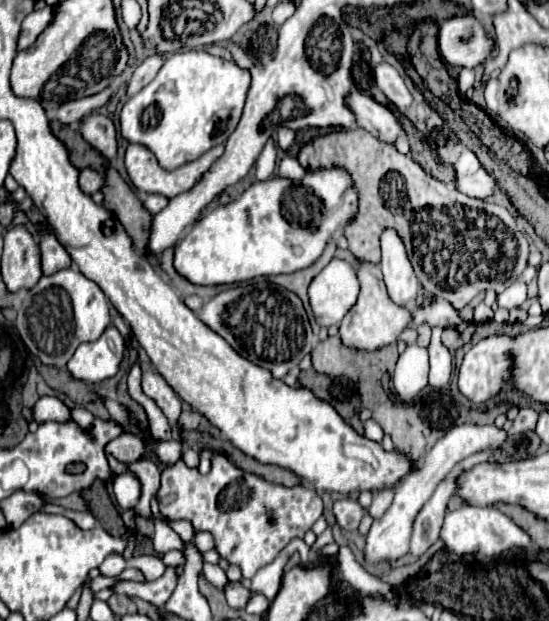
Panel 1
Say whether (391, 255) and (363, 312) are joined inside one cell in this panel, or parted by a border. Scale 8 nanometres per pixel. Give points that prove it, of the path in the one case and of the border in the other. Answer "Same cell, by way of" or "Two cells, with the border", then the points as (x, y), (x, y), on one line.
Two cells, with the border (378, 265), (382, 270), (383, 280), (390, 299), (396, 305), (410, 307)

